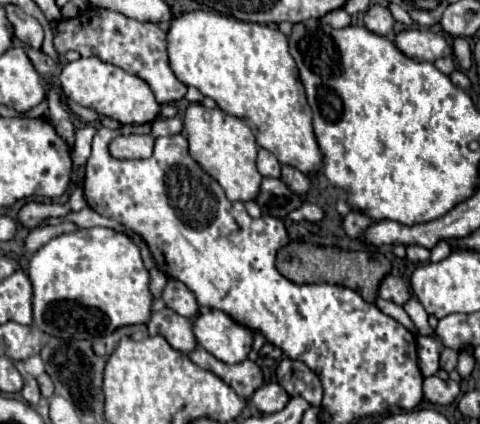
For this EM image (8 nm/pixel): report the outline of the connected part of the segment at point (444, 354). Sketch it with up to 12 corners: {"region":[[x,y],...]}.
{"region":[[443,347],[441,367],[453,371],[457,367],[459,351]]}

